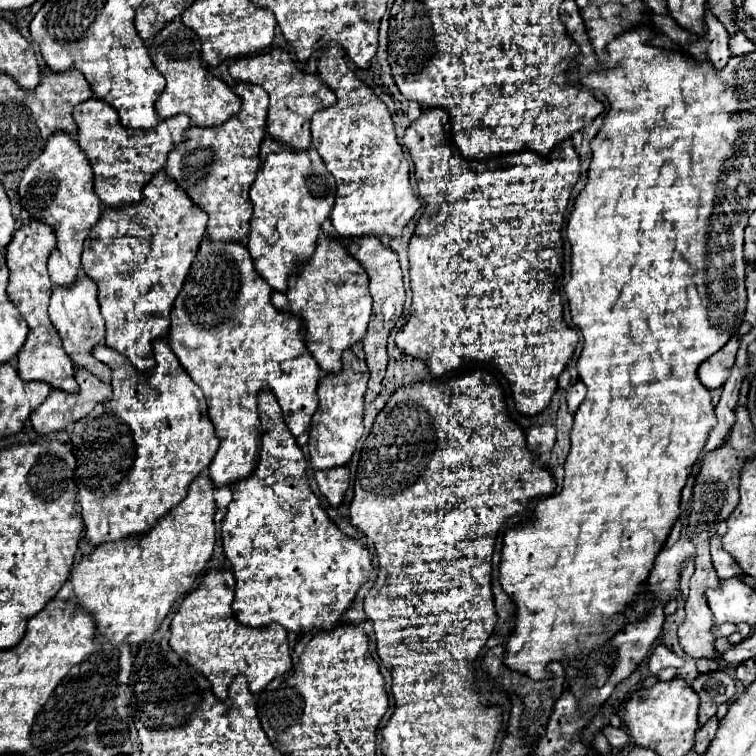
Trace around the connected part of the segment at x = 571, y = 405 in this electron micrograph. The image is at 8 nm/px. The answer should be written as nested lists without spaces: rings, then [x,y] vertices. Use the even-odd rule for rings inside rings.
[[[578,384],[576,388],[568,390],[566,402],[568,402],[568,412],[570,412],[570,414],[574,414],[574,412],[578,410],[578,406],[580,406],[582,400],[584,400],[584,396],[586,396],[586,386],[584,386],[584,384]]]

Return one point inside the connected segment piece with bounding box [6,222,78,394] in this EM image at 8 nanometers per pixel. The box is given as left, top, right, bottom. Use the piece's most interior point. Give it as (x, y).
(42, 357)

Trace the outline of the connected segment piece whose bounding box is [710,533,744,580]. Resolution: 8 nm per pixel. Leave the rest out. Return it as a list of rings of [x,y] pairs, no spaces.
[[[715,534],[710,540],[710,554],[712,554],[712,564],[718,572],[718,578],[726,580],[726,578],[734,578],[734,576],[742,576],[742,568],[736,564],[736,560],[732,560],[732,556],[728,556],[728,552],[722,550],[721,536]]]

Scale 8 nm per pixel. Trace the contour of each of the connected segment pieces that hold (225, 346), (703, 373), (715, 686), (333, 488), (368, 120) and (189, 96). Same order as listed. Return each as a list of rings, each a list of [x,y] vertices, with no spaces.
[[[204,240],[194,258],[194,264],[186,276],[184,288],[180,290],[174,308],[172,308],[172,324],[168,334],[168,344],[190,378],[202,388],[208,414],[216,428],[216,436],[220,438],[220,448],[210,464],[210,480],[216,488],[232,486],[244,478],[248,478],[256,470],[258,458],[258,410],[256,398],[258,392],[268,386],[272,394],[278,398],[284,420],[288,422],[288,430],[292,436],[302,436],[308,432],[312,416],[316,412],[316,388],[322,378],[322,370],[306,348],[304,324],[286,312],[280,312],[270,302],[272,288],[264,282],[264,278],[254,272],[252,256],[242,244],[210,244]]]
[[[744,324],[738,334],[734,334],[728,344],[724,348],[720,348],[720,352],[712,354],[708,360],[704,360],[704,364],[700,364],[698,368],[698,378],[700,382],[708,388],[708,390],[718,390],[724,380],[728,378],[728,372],[734,364],[734,358],[736,358],[736,350],[740,346],[740,336],[746,334],[750,330],[750,324]]]
[[[724,670],[698,674],[692,680],[692,688],[700,696],[700,724],[712,718],[716,714],[718,704],[730,702],[736,692],[736,684]]]
[[[332,468],[332,472],[316,472],[316,482],[322,496],[332,508],[338,508],[348,488],[348,468]]]
[[[330,48],[324,52],[318,60],[318,74],[324,80],[328,88],[336,94],[336,104],[320,110],[312,116],[310,132],[312,132],[312,146],[322,156],[326,168],[336,180],[336,204],[332,208],[330,220],[336,228],[338,236],[342,238],[354,238],[354,236],[390,236],[400,238],[404,232],[404,226],[412,220],[412,216],[420,210],[420,200],[414,196],[410,188],[410,176],[408,176],[408,162],[404,158],[404,150],[400,148],[392,116],[386,108],[386,104],[364,84],[356,78],[352,68],[348,66],[348,58],[340,48]]]
[[[172,22],[164,26],[164,30],[154,36],[148,52],[156,70],[160,70],[160,74],[166,78],[166,88],[156,100],[156,112],[162,120],[172,118],[176,114],[188,114],[194,126],[214,128],[240,112],[242,100],[230,90],[226,82],[206,70],[200,58],[198,36],[184,24]]]

